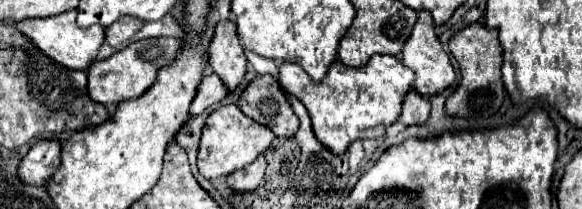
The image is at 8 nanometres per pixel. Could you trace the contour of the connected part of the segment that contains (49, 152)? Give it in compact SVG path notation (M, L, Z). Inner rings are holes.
M39 140L29 154L21 160L21 168L17 168L17 176L25 180L25 184L45 184L59 166L61 144L55 140Z

